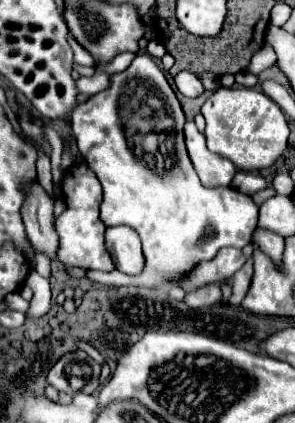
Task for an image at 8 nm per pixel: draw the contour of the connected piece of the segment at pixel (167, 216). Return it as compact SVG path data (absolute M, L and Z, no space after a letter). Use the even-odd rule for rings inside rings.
M138 53L126 71L110 75L110 87L80 103L70 117L78 151L84 155L88 167L96 173L104 189L100 219L106 227L128 225L142 239L146 267L140 273L140 281L134 285L158 287L178 279L196 263L216 257L222 247L242 249L252 241L252 231L258 225L258 207L250 195L230 187L208 189L202 185L186 149L183 133L185 122L184 111L176 93L168 85L164 71L148 53ZM134 77L156 83L158 89L162 89L162 95L168 95L168 109L175 122L178 157L178 163L170 171L156 173L136 155L132 155L132 149L126 145L124 131L120 131L118 99L122 95L124 83Z

